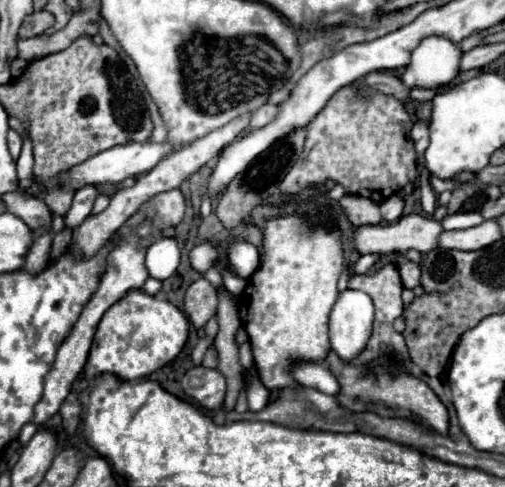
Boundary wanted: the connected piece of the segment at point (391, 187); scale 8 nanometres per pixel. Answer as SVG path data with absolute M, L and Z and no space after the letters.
M354 84L342 86L308 124L304 152L282 180L282 192L298 194L308 186L334 180L350 194L386 200L418 178L416 152L410 138L412 120L404 104L380 92L360 100L354 90Z

